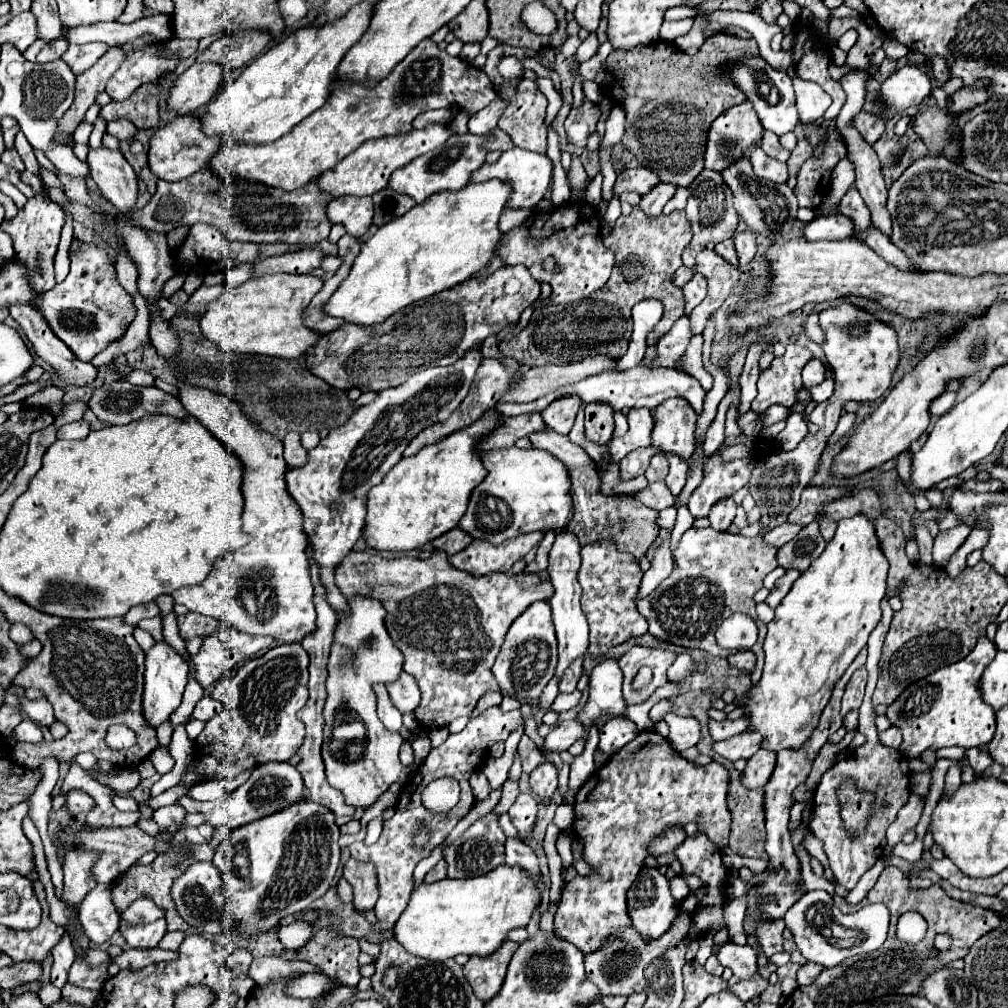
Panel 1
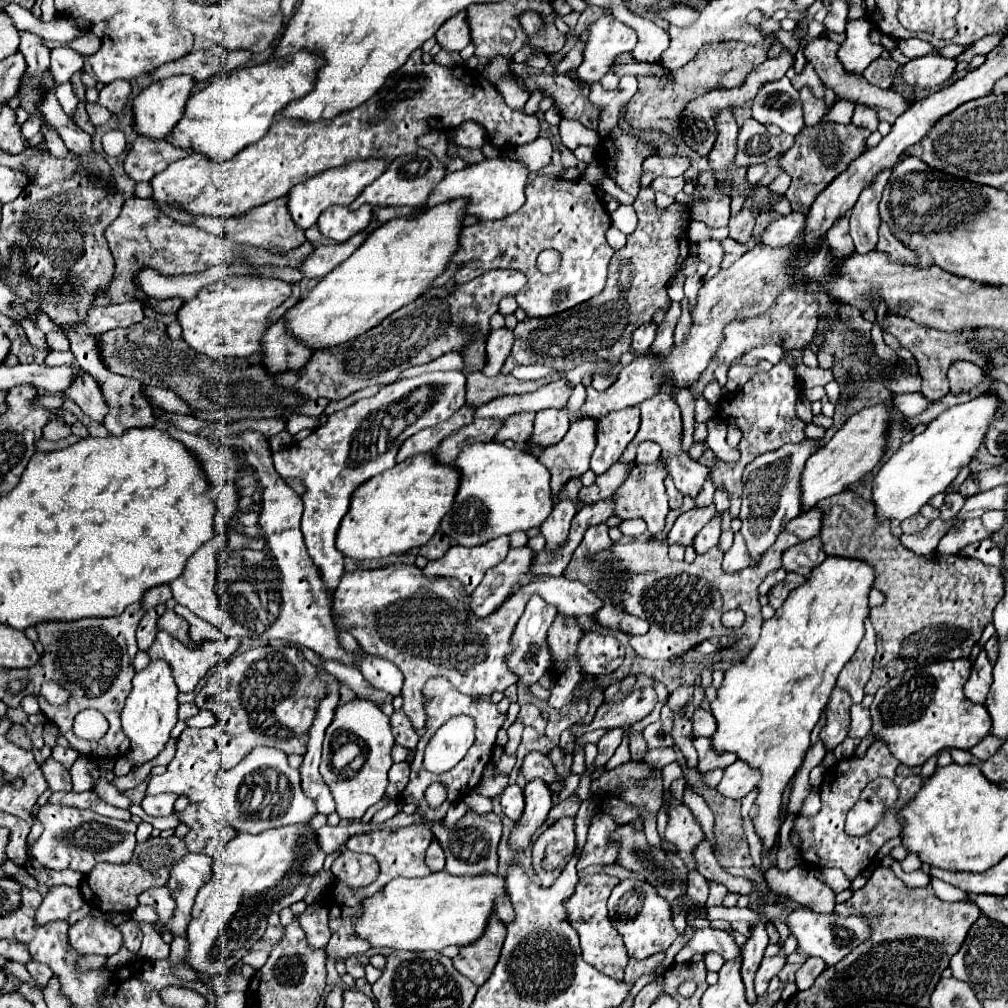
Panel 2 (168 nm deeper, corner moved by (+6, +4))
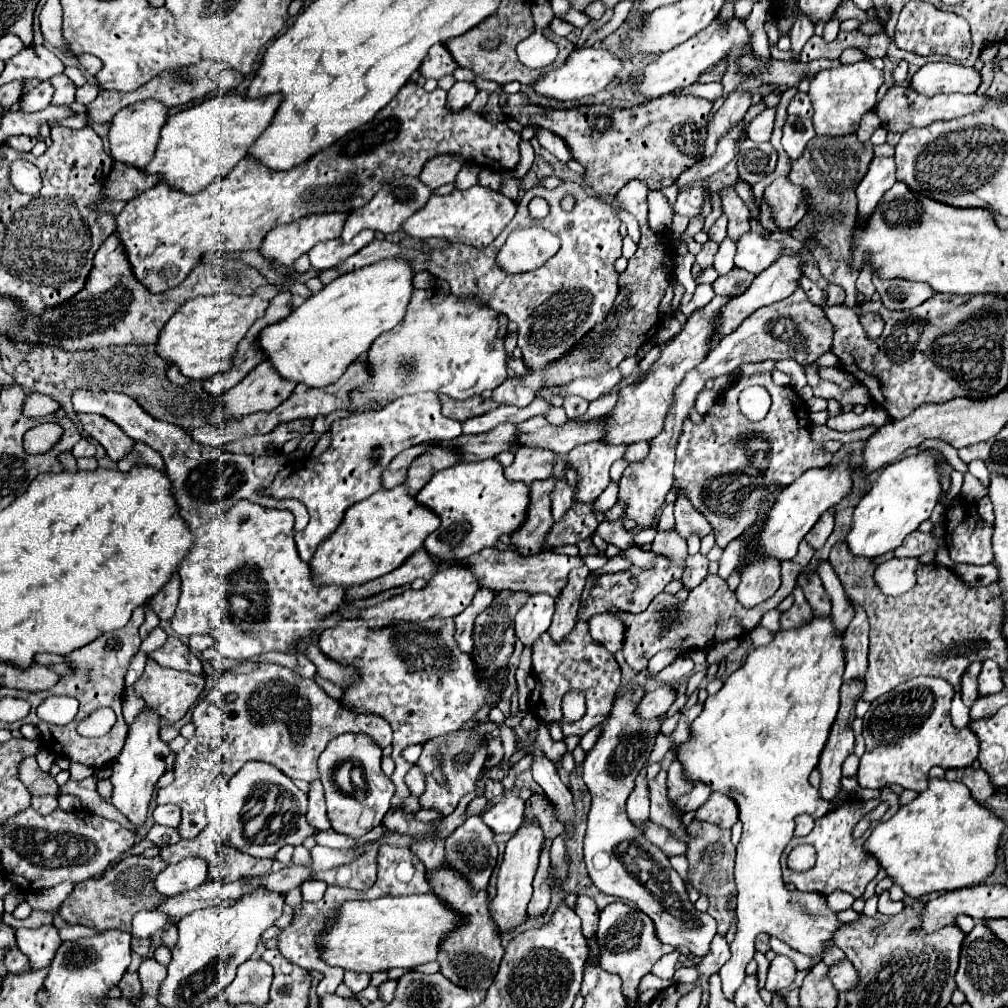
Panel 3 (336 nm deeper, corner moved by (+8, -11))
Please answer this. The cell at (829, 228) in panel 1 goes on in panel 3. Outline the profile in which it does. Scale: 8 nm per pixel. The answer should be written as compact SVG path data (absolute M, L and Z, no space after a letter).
M746 232L744 236L740 236L736 248L738 250L734 256L734 264L752 274L760 274L762 270L766 270L784 250L780 242L772 238L762 238L756 232Z

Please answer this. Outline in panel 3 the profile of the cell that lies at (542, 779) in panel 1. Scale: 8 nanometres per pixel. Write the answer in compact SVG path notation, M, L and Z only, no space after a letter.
M526 818L526 824L520 826L520 830L514 834L514 838L506 844L504 862L498 870L498 894L488 904L490 918L498 926L500 934L510 932L516 926L520 926L522 922L526 922L526 906L532 898L532 878L538 868L538 856L540 856L542 842L544 842L542 830L538 828L538 824L534 824L534 820Z

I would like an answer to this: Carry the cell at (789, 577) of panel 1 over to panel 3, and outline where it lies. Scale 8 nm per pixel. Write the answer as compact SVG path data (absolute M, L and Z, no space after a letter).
M800 586L794 588L794 598L796 598L794 606L792 606L788 612L784 612L784 614L780 616L780 624L782 624L784 630L800 628L802 624L806 624L806 622L812 620L810 616L814 616L814 614L812 614L812 608L810 608L808 600L804 598L804 592L802 592Z

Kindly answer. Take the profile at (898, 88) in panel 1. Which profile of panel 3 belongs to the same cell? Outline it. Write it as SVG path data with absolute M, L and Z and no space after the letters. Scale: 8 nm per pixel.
M948 62L922 66L912 76L910 82L910 86L916 92L926 96L936 96L940 93L975 93L980 84L982 84L980 70L961 64L948 64Z

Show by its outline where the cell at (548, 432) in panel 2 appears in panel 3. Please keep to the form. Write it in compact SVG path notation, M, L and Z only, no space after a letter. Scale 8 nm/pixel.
M518 448L514 462L504 468L504 476L510 482L532 484L534 480L546 480L552 476L552 462L556 452L540 448Z

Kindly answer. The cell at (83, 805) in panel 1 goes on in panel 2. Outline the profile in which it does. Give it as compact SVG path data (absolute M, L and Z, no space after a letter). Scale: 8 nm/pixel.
M54 759L44 761L42 771L44 771L44 777L46 777L52 791L70 791L72 789L70 773L66 769L62 769L62 765L56 763Z

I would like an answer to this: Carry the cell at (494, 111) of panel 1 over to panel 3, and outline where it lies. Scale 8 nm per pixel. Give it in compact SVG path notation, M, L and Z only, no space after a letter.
M442 154L442 156L434 156L426 162L426 168L422 170L422 174L418 176L426 186L430 186L432 190L444 186L444 184L452 184L456 174L460 172L462 164L466 164L462 158L456 158L452 154Z

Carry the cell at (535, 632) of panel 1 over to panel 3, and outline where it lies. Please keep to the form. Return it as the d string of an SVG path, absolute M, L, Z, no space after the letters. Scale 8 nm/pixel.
M530 594L526 604L514 616L516 636L524 642L524 646L532 646L532 642L548 630L554 614L554 598L546 594Z

